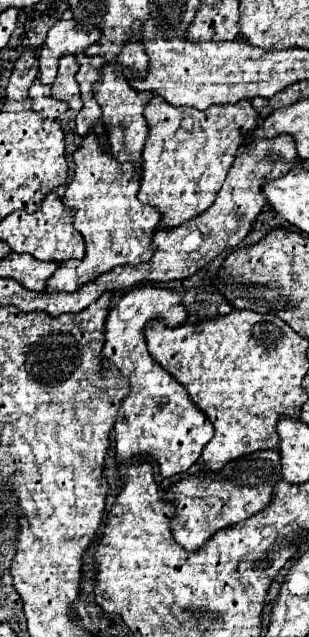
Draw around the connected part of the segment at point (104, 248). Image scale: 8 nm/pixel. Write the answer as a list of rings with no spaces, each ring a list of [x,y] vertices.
[[[95,134],[85,136],[83,146],[73,154],[75,172],[63,194],[63,204],[73,208],[73,226],[81,232],[87,243],[83,260],[71,260],[57,268],[47,288],[51,292],[75,292],[85,282],[95,280],[99,274],[109,272],[113,266],[137,266],[153,256],[151,236],[157,230],[161,214],[149,204],[137,200],[139,174],[133,164],[119,164],[109,152],[103,152]]]

